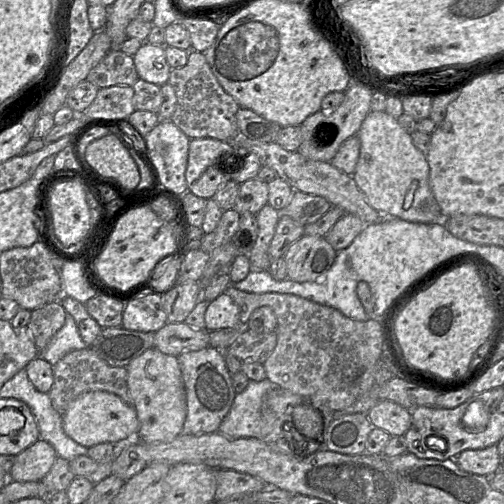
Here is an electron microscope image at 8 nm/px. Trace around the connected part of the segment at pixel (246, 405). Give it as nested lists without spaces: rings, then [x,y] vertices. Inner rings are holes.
[[[268,378],[249,381],[245,390],[236,393],[230,411],[218,428],[228,438],[260,438],[260,409],[263,396],[277,384]]]

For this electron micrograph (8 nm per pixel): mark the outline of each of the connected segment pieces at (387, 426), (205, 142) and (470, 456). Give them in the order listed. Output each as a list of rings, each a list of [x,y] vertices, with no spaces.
[[[380,400],[367,413],[374,427],[390,436],[402,436],[411,427],[410,410],[391,400]]]
[[[194,138],[190,139],[189,152],[188,152],[188,162],[186,168],[186,182],[187,190],[194,195],[201,197],[203,199],[211,199],[218,189],[230,180],[230,174],[226,172],[230,169],[233,173],[236,172],[236,163],[233,161],[235,158],[235,146],[232,142],[225,142],[215,138]]]
[[[496,445],[479,450],[464,450],[456,458],[450,459],[455,459],[457,465],[466,472],[487,477],[495,474],[500,469],[501,464],[501,456]]]

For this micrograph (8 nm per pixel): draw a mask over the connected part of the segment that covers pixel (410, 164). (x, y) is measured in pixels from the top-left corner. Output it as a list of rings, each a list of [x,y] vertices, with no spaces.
[[[370,111],[357,135],[360,153],[352,176],[369,205],[385,217],[414,223],[439,222],[442,213],[429,185],[427,157],[414,146],[397,118],[386,111]]]

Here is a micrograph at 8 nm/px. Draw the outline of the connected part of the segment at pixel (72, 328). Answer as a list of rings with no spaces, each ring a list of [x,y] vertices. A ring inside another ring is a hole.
[[[66,312],[64,325],[52,337],[46,348],[40,351],[44,360],[52,366],[71,351],[88,347],[82,340],[75,320]]]

